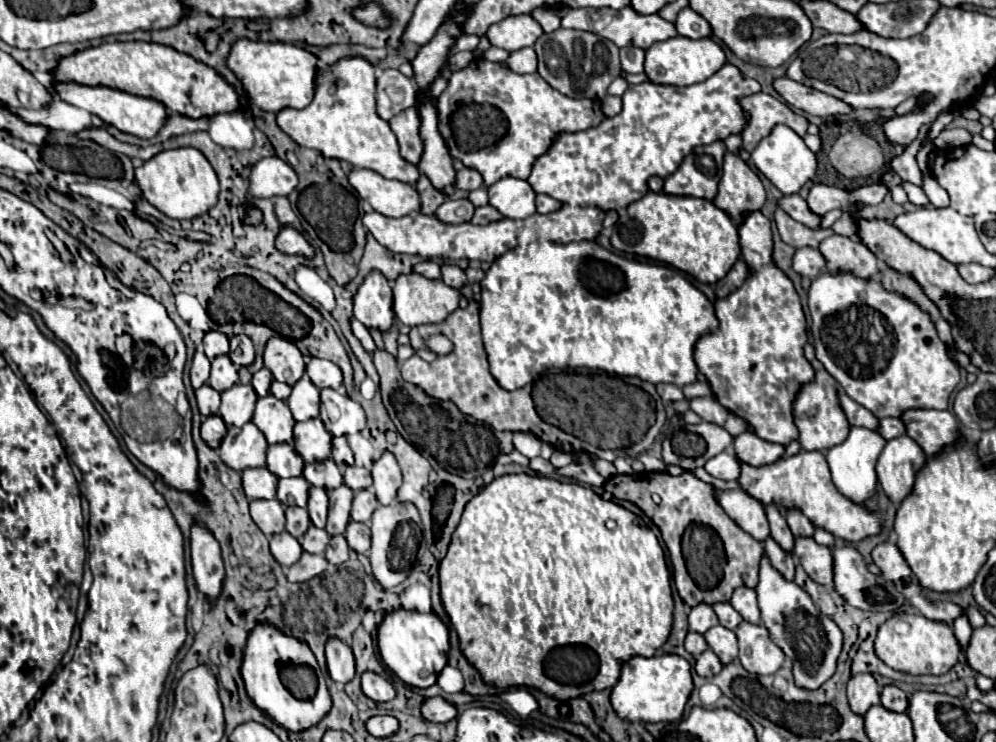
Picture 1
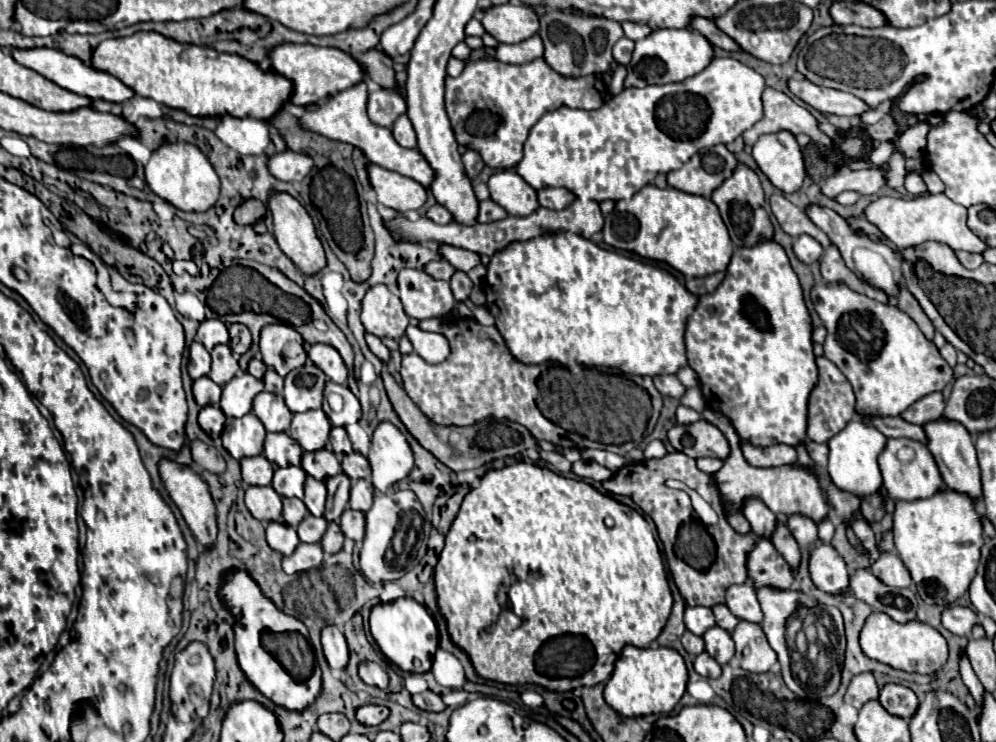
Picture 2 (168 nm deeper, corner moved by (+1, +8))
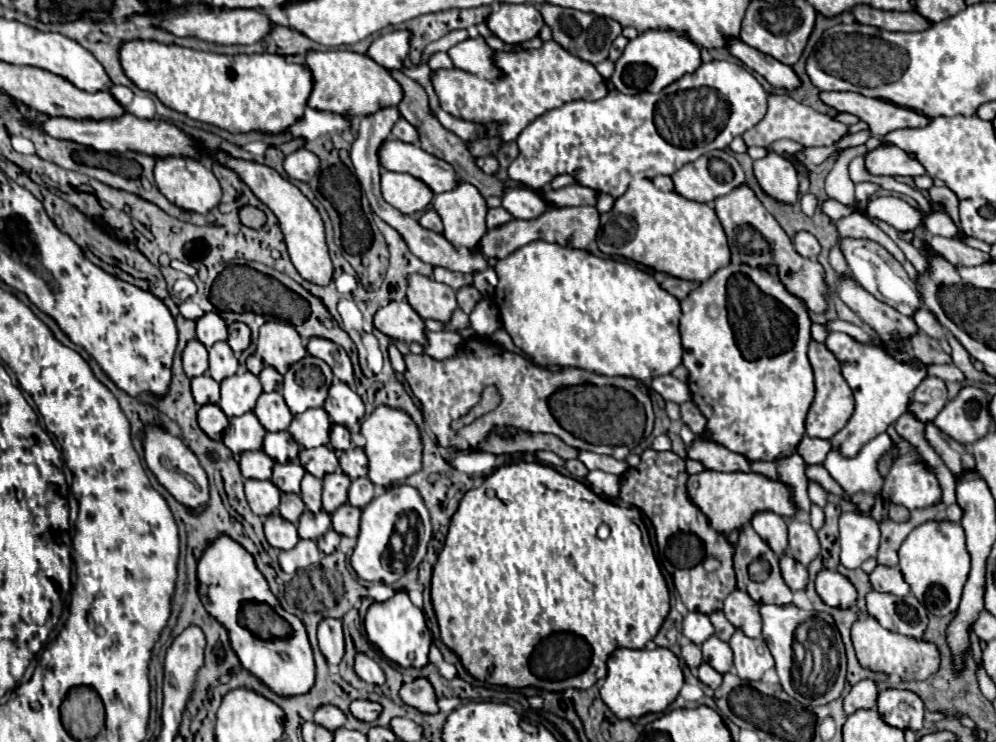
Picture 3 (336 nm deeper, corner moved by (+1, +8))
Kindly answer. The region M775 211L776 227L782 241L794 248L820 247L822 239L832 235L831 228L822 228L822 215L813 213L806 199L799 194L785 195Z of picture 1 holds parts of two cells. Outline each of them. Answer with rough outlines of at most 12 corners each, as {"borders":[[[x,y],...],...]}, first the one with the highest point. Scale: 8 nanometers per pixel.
{"borders":[[[799,194],[782,196],[779,208],[798,223],[822,229],[822,215],[813,213]],[[779,207],[774,214],[782,241],[794,248],[820,247],[831,228],[810,229]]]}

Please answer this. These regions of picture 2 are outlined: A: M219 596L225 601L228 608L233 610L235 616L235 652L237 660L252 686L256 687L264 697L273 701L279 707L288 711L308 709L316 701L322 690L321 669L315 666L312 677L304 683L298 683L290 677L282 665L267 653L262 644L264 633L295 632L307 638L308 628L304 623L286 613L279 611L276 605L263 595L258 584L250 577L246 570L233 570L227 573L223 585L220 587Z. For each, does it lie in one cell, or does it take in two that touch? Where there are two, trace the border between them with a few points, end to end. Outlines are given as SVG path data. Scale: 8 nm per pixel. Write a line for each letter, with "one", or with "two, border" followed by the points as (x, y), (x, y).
A: one

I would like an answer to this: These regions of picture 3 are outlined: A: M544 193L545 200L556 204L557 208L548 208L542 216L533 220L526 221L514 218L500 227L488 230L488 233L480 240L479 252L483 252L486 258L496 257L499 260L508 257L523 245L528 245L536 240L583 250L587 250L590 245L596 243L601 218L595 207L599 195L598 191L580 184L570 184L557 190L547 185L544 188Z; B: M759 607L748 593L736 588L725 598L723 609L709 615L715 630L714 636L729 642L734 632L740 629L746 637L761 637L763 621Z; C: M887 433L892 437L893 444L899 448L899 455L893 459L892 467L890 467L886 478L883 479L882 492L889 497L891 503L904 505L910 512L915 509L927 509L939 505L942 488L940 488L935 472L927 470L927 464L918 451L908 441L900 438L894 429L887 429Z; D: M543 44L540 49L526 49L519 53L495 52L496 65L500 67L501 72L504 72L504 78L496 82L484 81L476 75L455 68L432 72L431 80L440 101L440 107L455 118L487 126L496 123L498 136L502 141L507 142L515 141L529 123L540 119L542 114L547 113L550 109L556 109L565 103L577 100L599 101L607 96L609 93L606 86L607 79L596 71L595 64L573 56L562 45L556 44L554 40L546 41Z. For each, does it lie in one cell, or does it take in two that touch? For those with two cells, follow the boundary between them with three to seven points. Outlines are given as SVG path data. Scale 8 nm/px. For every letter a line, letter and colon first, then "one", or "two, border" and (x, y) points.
A: two, border (594, 206), (583, 204), (560, 206), (557, 208)
B: two, border (721, 609), (725, 618), (736, 630)
C: one
D: one

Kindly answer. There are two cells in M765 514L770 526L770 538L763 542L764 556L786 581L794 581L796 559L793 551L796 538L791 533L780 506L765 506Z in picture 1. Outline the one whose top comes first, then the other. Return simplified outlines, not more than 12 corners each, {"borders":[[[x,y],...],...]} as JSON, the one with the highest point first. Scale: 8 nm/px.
{"borders":[[[765,506],[770,538],[793,555],[796,538],[781,507]],[[772,538],[763,542],[764,556],[786,581],[794,581],[796,559]]]}

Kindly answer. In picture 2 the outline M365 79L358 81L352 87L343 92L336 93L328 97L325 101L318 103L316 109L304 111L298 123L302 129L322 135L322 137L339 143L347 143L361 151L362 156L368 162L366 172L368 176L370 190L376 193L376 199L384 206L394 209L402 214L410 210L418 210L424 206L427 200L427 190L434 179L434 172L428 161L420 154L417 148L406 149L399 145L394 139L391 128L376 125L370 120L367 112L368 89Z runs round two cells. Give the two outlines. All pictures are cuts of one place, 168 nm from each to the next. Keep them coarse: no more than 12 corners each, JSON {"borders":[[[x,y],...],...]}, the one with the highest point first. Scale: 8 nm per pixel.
{"borders":[[[365,79],[304,111],[302,129],[361,151],[368,163],[429,188],[417,148],[367,112]],[[367,164],[377,201],[404,214],[426,203],[428,189],[414,179]]]}

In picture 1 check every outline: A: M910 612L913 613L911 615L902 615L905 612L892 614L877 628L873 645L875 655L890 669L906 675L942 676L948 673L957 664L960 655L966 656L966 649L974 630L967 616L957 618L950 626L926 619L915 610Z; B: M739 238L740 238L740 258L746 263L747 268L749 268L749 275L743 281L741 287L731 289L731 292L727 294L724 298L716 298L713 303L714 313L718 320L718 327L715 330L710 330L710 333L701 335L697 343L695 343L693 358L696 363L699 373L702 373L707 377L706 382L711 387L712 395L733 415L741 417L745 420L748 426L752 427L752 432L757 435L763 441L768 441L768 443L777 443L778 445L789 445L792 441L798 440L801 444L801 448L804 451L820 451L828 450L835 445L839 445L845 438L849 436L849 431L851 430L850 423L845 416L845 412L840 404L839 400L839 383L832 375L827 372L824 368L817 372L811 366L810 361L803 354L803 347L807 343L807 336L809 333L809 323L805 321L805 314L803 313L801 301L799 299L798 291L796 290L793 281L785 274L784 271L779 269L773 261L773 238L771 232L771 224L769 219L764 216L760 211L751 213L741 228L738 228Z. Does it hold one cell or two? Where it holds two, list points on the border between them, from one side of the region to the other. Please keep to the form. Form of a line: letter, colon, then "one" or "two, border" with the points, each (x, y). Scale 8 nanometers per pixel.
A: two, border (952, 626), (951, 630), (962, 654)
B: two, border (816, 372), (814, 378), (798, 391), (792, 405), (793, 420), (798, 431), (798, 439)

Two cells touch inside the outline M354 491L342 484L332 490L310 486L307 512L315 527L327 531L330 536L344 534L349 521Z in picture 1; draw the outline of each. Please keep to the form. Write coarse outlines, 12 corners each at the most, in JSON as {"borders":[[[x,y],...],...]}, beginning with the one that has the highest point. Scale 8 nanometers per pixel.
{"borders":[[[328,490],[327,534],[344,534],[354,491]],[[310,486],[307,512],[319,529],[326,528],[328,492]]]}

